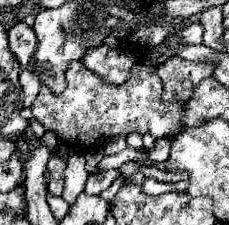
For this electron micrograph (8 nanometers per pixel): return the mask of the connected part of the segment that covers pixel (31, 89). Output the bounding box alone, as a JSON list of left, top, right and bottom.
[19,70,41,108]

